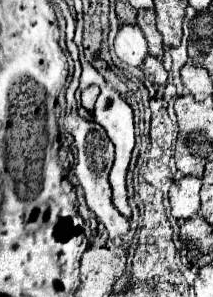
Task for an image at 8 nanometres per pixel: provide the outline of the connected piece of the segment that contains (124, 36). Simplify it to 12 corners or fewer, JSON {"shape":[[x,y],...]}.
{"shape":[[120,25],[114,39],[116,55],[140,67],[148,55],[138,25]]}

